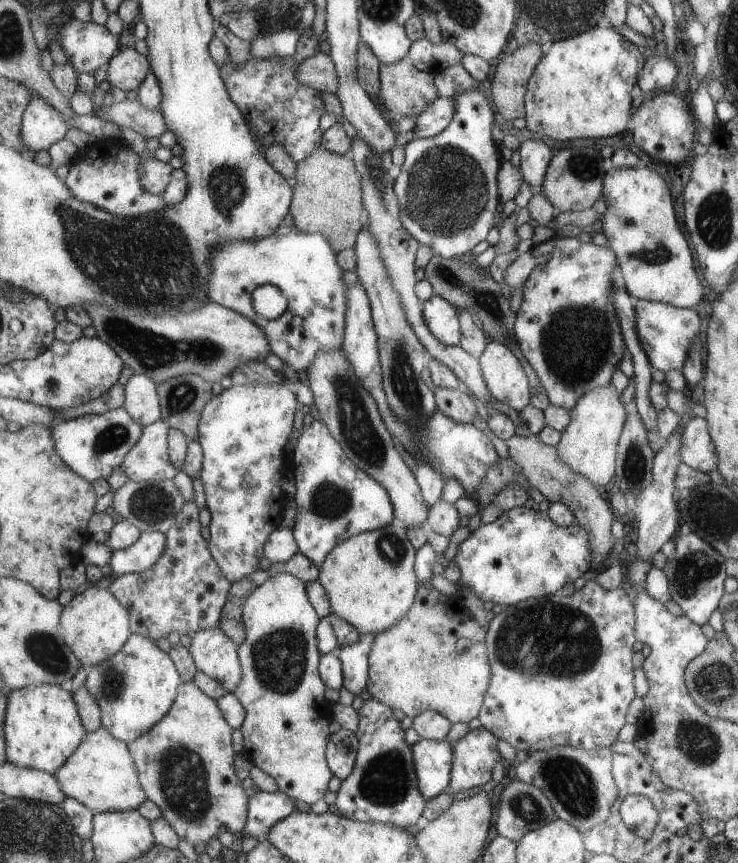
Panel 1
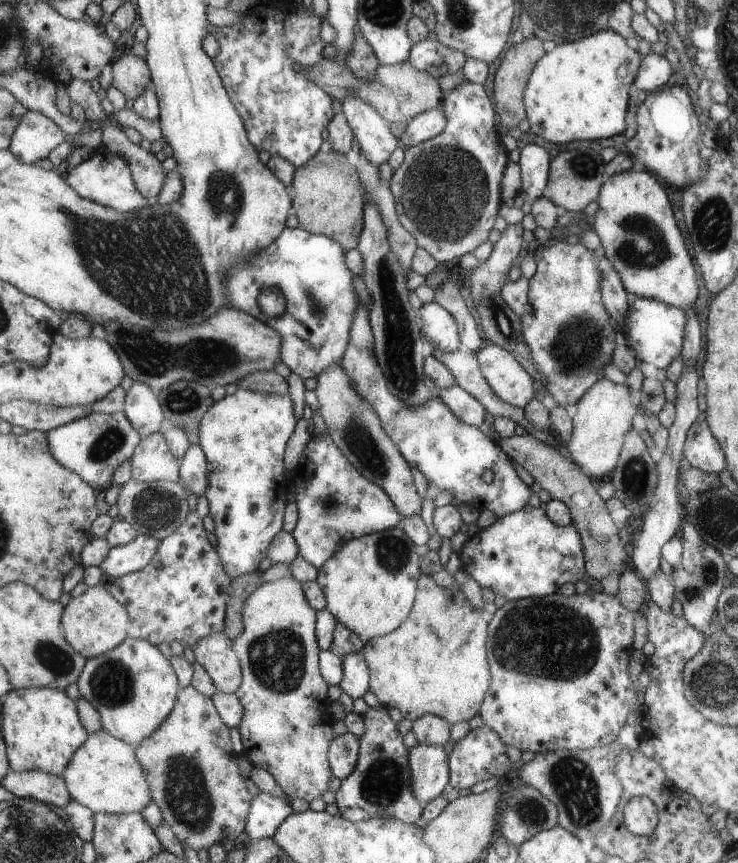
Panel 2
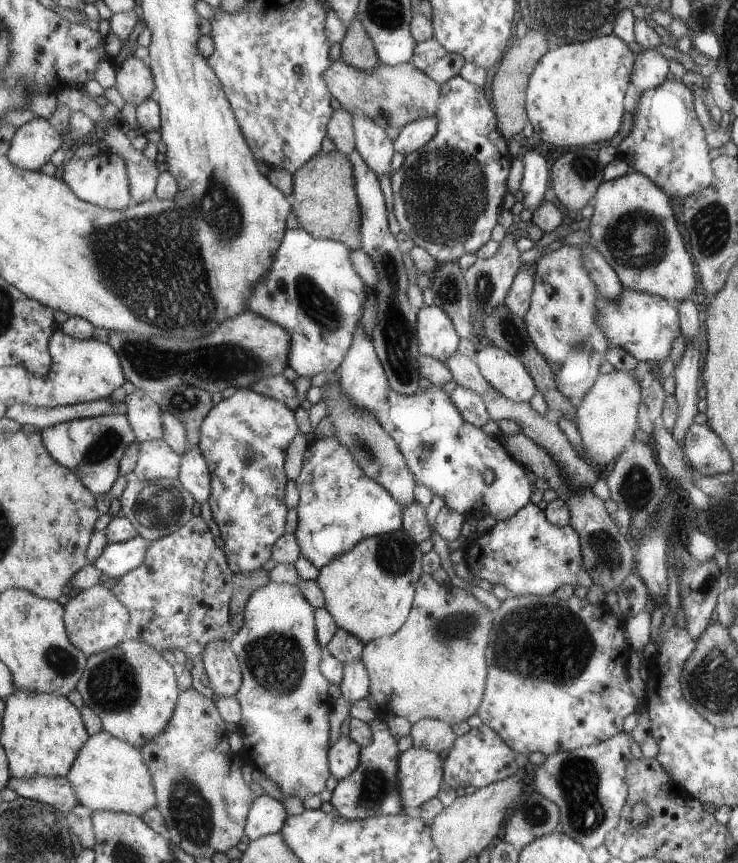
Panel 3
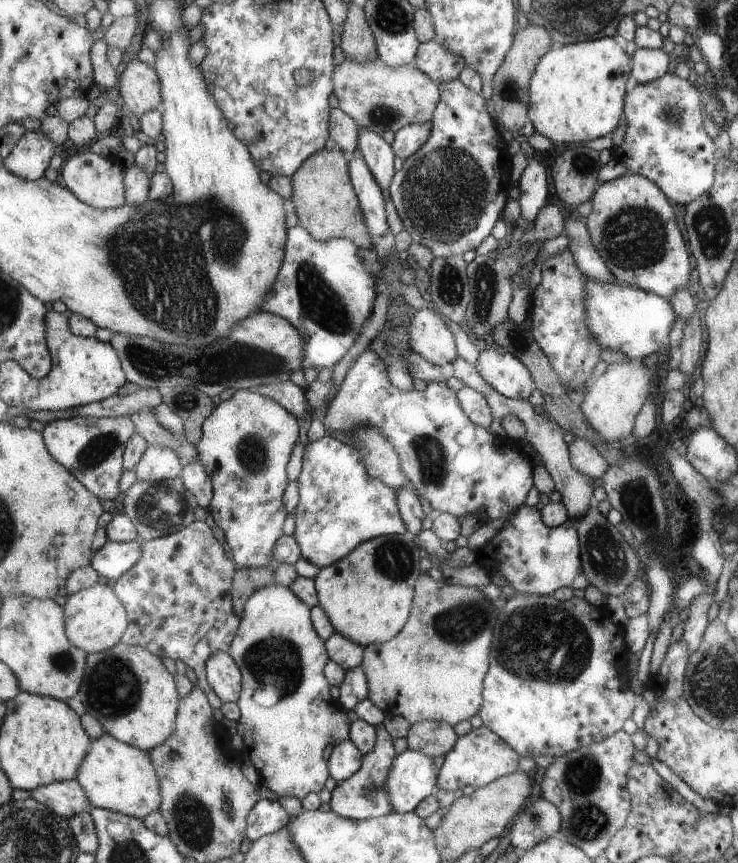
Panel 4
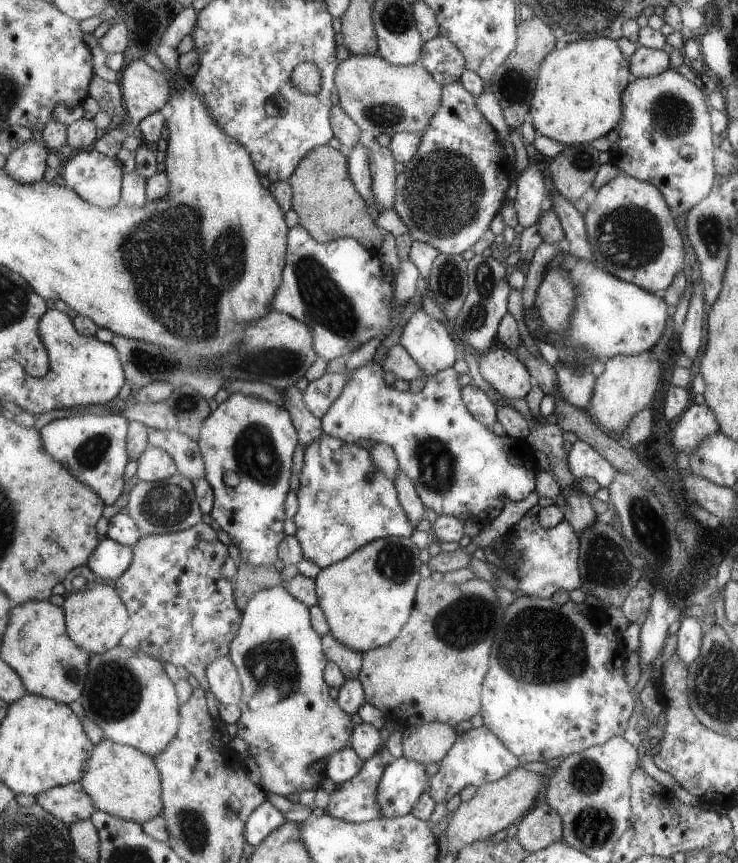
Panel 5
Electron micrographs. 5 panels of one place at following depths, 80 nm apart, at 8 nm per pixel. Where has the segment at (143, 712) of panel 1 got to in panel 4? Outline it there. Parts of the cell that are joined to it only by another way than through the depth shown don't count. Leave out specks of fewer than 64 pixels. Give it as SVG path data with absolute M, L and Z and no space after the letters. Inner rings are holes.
M120 642L109 650L88 655L86 679L83 681L79 694L85 710L103 724L107 734L145 752L151 752L165 743L178 727L181 696L176 675L167 670L160 656L139 645Z

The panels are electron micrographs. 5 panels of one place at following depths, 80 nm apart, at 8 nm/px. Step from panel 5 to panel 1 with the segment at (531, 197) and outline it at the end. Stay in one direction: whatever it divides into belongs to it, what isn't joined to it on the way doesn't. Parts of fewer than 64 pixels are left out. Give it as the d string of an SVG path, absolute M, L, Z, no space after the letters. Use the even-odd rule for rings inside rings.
M525 140L518 148L521 156L519 170L530 186L544 186L545 178L556 151L541 140Z

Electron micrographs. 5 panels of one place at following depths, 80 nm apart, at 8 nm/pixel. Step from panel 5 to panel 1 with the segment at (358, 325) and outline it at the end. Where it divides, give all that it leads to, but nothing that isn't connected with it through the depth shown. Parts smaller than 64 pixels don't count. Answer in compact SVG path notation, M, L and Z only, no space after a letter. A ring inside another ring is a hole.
M295 225L281 226L271 236L261 240L235 240L213 250L213 274L209 284L209 296L213 303L221 304L249 320L254 321L270 341L271 352L294 371L307 373L319 352L335 352L344 346L346 336L347 290L343 282L343 268L337 262L337 252L331 242L320 233L301 232ZM274 285L288 300L287 312L280 318L268 320L254 308L253 294L259 286Z

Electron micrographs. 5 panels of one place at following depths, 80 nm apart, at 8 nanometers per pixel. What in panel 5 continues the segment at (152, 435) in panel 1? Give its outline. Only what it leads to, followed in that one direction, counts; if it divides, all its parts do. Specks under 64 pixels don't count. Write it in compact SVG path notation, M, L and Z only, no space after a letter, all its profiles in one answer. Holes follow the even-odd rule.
M149 446L140 456L138 478L141 481L160 481L179 474L174 456L164 448Z

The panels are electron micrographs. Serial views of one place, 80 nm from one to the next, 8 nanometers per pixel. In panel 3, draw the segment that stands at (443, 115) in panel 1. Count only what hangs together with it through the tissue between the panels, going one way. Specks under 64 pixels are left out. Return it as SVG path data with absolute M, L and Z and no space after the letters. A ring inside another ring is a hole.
M435 114L432 117L417 119L403 127L394 140L396 151L406 157L423 148L438 133L439 123L440 120Z

